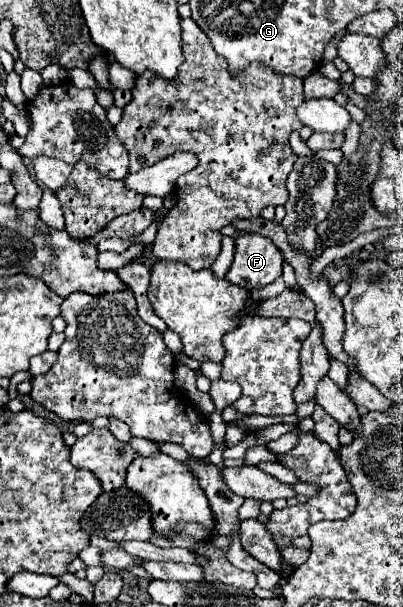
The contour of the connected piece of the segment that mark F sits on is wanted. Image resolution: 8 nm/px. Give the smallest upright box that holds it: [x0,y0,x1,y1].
[226,234,282,288]

